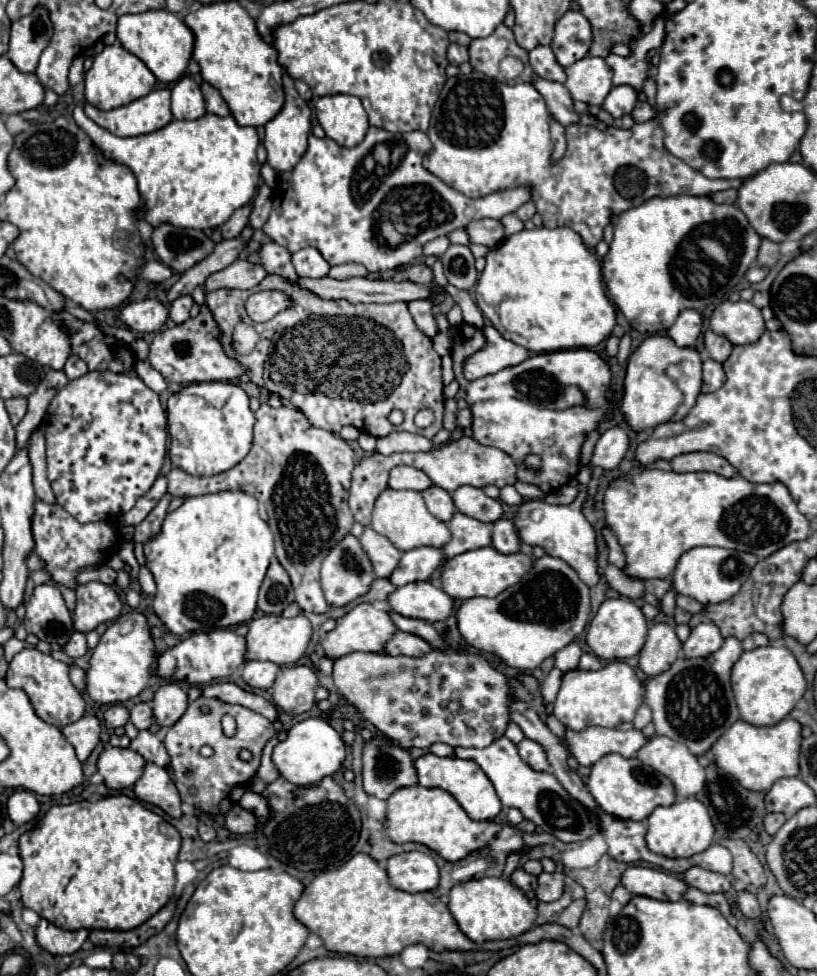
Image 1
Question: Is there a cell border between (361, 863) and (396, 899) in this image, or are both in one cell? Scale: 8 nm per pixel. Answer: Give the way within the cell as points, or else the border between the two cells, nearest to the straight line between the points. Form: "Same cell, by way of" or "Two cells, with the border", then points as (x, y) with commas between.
Same cell, by way of (382, 878)

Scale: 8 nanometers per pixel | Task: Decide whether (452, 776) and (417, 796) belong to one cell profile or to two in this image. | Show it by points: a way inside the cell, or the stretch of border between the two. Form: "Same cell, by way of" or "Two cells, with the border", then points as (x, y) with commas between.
Two cells, with the border (419, 785), (424, 788), (442, 788), (442, 790), (449, 792), (460, 803), (460, 806), (464, 808), (466, 814), (472, 820), (495, 819)

